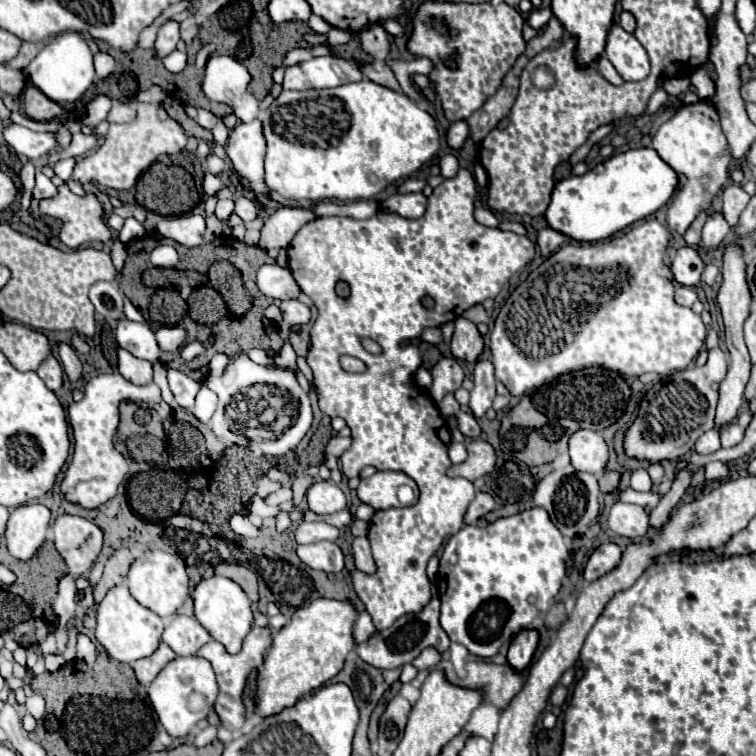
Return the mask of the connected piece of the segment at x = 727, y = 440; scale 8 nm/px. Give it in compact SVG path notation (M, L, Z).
M733 422L721 430L721 446L723 448L737 446L741 440L743 440L743 428L737 422Z

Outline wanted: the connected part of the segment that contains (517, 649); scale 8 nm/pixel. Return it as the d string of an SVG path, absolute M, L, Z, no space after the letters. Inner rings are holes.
M521 630L521 632L517 632L517 636L513 636L513 640L511 640L507 662L515 670L521 670L521 668L529 666L533 654L535 654L535 648L537 648L537 640L539 640L537 630Z

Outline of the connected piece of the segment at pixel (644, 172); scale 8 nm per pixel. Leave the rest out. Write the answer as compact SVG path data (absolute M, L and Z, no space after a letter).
M633 148L603 160L583 176L561 180L553 188L545 218L551 228L571 236L573 240L605 240L629 224L657 212L673 196L677 184L677 172L659 158L655 148Z

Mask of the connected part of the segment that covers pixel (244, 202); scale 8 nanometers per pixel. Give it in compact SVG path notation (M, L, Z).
M241 196L241 198L235 200L235 214L237 214L243 222L251 222L251 220L257 218L257 208L255 208L255 204L253 204L251 198Z

